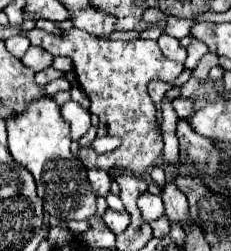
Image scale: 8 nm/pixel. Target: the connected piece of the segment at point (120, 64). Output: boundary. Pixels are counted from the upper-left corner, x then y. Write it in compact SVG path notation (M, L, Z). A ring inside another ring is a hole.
M32 29L26 33L32 45L42 47L52 55L70 57L80 87L90 97L90 111L100 117L98 137L114 135L122 139L122 145L110 153L98 155L92 147L80 149L80 159L86 169L122 169L134 175L142 175L156 165L158 153L162 151L160 125L156 123L156 105L152 103L146 85L155 79L172 82L184 70L182 64L166 59L156 41L134 39L134 41L106 41L82 33L80 29L70 29L64 37L54 37L42 29Z

